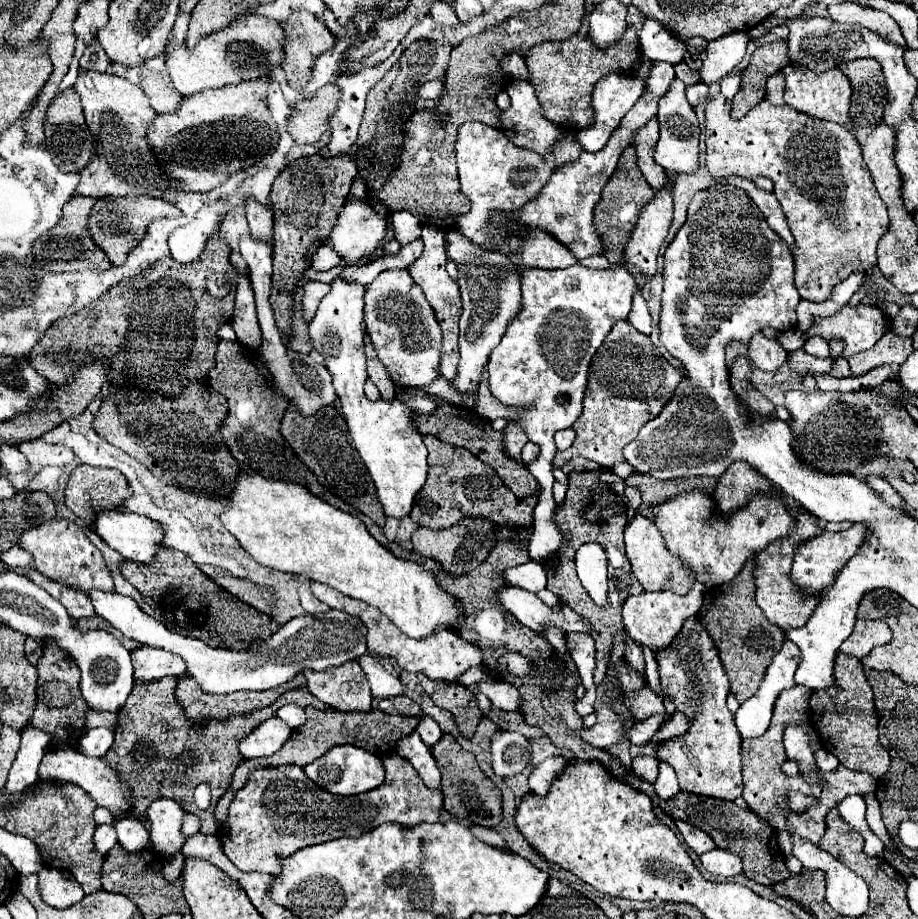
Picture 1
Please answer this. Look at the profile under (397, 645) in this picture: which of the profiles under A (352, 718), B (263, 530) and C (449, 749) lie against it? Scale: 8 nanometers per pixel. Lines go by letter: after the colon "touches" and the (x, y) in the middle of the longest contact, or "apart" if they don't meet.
A: apart
B: touches (381, 612)
C: apart

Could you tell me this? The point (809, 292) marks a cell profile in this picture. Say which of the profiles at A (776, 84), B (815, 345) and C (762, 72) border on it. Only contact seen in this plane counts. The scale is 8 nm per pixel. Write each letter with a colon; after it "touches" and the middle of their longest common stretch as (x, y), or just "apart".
A: touches (773, 103)
B: apart
C: touches (746, 114)

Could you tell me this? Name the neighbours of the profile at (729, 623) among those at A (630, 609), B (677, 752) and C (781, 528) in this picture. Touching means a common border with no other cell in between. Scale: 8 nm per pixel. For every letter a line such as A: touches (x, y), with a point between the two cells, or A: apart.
A: touches (702, 601)
B: touches (716, 649)
C: touches (734, 576)

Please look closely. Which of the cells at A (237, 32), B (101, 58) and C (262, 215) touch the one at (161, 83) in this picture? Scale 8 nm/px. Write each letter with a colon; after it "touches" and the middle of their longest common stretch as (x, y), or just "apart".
A: touches (175, 87)
B: apart
C: apart

